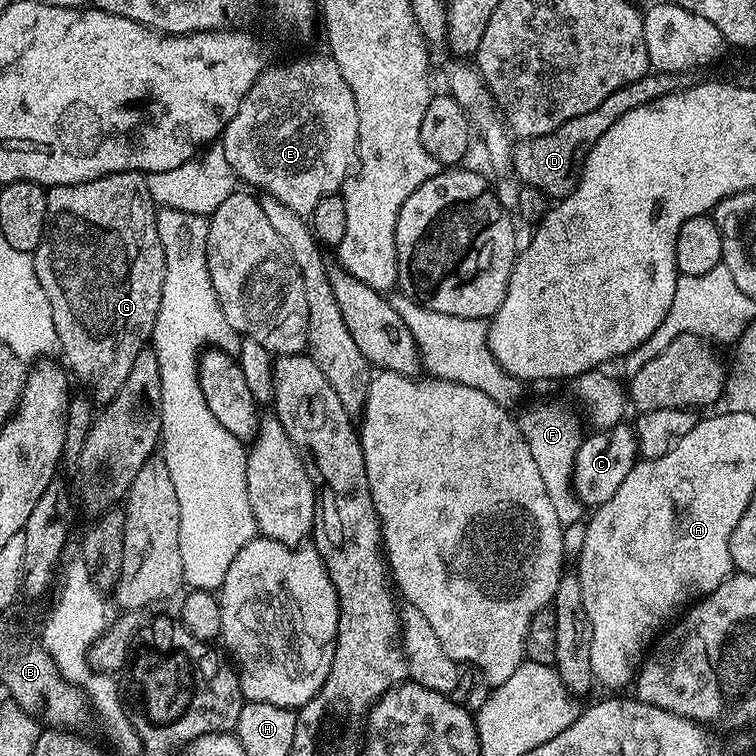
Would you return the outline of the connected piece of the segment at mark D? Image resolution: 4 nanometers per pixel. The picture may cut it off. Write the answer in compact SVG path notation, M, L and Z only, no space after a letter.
M650 70L638 82L630 82L630 86L622 86L622 90L614 90L606 102L594 106L594 110L586 110L586 114L578 114L578 118L570 118L556 132L542 134L533 140L520 140L512 149L512 170L515 179L521 185L536 188L553 201L559 202L576 188L580 181L580 166L588 156L589 150L596 145L598 138L618 122L624 114L638 106L646 106L646 102L654 102L668 92L677 91L677 77L671 72Z

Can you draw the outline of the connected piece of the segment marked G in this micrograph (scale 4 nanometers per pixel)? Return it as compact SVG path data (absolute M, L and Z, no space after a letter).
M115 172L109 176L100 176L97 180L82 182L81 184L53 184L47 189L48 194L48 221L44 223L44 237L37 246L34 259L36 262L36 277L46 290L46 298L50 302L50 310L54 318L56 331L56 344L64 355L63 363L70 369L71 375L76 376L89 388L89 393L96 392L95 399L107 402L116 397L122 382L126 382L126 374L130 374L130 366L134 358L149 343L154 322L158 318L158 306L162 302L162 282L166 278L166 262L162 254L162 242L158 238L156 229L157 205L152 203L150 190L144 181L145 173L142 172Z

